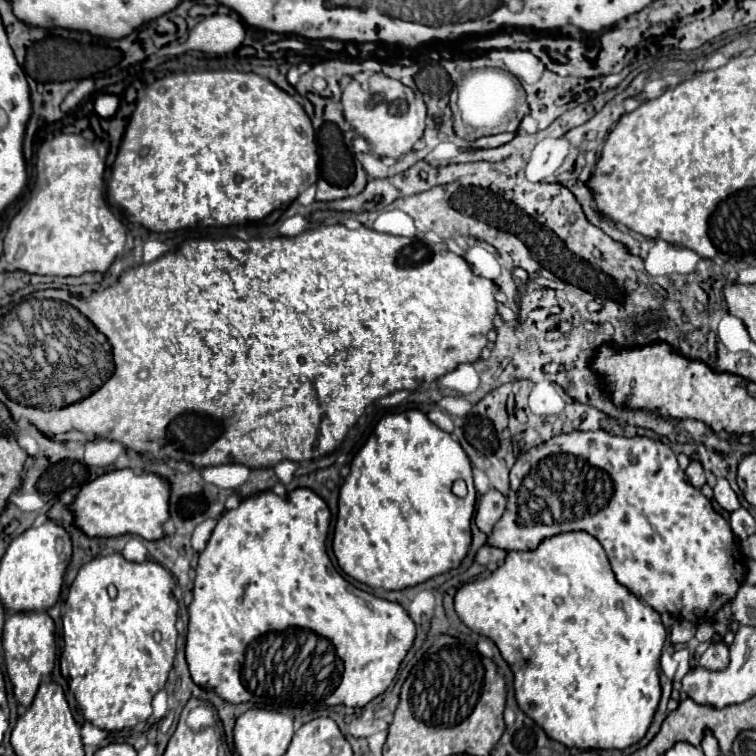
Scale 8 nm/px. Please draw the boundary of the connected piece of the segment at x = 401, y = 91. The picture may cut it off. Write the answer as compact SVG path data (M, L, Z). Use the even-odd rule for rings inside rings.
M374 74L368 78L368 88L362 88L352 80L342 92L344 118L350 126L366 138L366 142L380 154L390 158L400 158L412 150L412 146L424 134L426 106L418 96L398 80L392 80L384 74Z

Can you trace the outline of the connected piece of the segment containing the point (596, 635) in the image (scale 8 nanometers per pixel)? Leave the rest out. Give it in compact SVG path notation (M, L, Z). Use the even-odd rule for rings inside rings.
M566 532L566 534L546 538L536 550L508 552L506 562L498 570L494 570L490 576L464 584L456 592L454 606L456 606L460 620L470 630L474 630L482 636L488 636L498 646L502 658L508 662L508 666L514 672L514 690L516 690L518 706L522 708L522 712L526 716L530 716L538 726L542 726L544 732L552 740L562 742L568 748L580 748L580 750L612 750L612 748L624 750L644 738L644 734L654 718L654 712L660 704L660 696L662 696L660 676L658 676L658 660L660 660L662 646L666 642L666 628L660 620L660 614L654 612L654 608L650 608L648 604L642 604L642 600L638 600L636 596L630 596L630 592L626 592L626 588L622 588L622 584L618 584L618 580L612 572L612 566L606 558L606 552L594 536L590 536L586 532Z

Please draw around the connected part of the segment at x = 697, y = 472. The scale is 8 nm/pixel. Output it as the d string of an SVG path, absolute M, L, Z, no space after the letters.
M692 460L690 466L686 468L686 480L694 486L694 488L702 488L706 484L706 476L704 476L704 468L700 462Z

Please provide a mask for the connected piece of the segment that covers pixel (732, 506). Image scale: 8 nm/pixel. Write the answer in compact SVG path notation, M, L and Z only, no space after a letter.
M718 478L718 484L714 486L714 500L726 512L734 512L734 510L740 508L740 500L738 500L736 492L730 488L730 484L728 484L726 478Z

